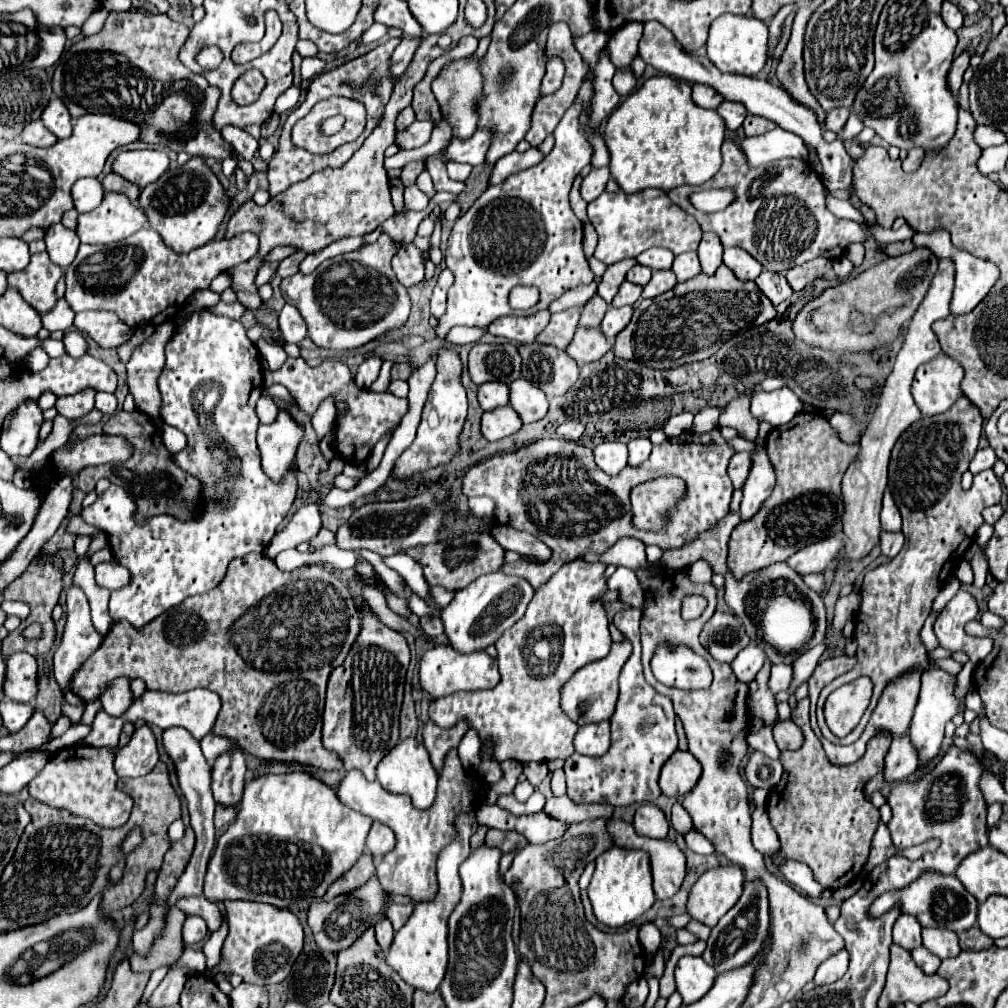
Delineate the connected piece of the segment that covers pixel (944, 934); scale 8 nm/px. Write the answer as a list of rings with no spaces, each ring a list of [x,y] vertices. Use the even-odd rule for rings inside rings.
[[[922,928],[922,944],[942,960],[960,954],[958,936],[948,928]]]

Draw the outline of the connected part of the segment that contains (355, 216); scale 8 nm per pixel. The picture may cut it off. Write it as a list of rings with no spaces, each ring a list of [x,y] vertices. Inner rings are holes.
[[[430,34],[422,40],[420,48],[414,54],[414,60],[410,62],[410,66],[406,68],[406,72],[402,74],[402,78],[398,78],[392,98],[384,108],[382,120],[380,124],[374,128],[374,132],[366,138],[364,148],[358,150],[344,166],[340,168],[324,168],[320,172],[314,172],[310,178],[294,184],[292,188],[288,188],[286,192],[274,196],[268,204],[258,206],[256,202],[248,200],[228,222],[228,232],[226,238],[240,234],[244,230],[254,230],[260,236],[260,252],[250,258],[248,262],[236,266],[230,270],[232,274],[232,288],[238,294],[238,300],[242,300],[242,304],[252,310],[258,318],[260,324],[264,324],[270,330],[278,328],[278,316],[268,310],[260,296],[258,296],[258,288],[254,286],[254,276],[258,272],[258,268],[264,264],[264,256],[282,244],[292,244],[296,248],[306,250],[308,254],[318,252],[322,248],[326,248],[328,244],[332,244],[338,238],[346,238],[346,236],[366,236],[370,232],[374,232],[386,218],[394,216],[394,206],[390,200],[390,184],[388,184],[388,174],[382,168],[384,162],[384,150],[394,144],[396,140],[396,128],[394,122],[398,118],[398,114],[410,106],[412,102],[412,88],[414,84],[418,84],[424,74],[426,68],[430,64],[430,56],[442,56],[442,52],[448,50],[440,50],[438,48],[438,38],[440,34]],[[258,218],[262,218],[262,224],[258,222]]]

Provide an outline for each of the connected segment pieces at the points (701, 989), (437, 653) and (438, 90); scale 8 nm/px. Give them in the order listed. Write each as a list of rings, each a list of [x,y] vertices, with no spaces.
[[[682,956],[676,966],[676,988],[684,1004],[700,1000],[714,984],[716,972],[700,956]]]
[[[434,646],[426,650],[426,654],[420,660],[420,684],[432,698],[448,696],[454,692],[474,692],[482,688],[494,688],[498,680],[500,680],[498,662],[490,658],[484,650],[474,654],[462,654],[450,646]]]
[[[466,58],[466,60],[456,60],[452,64],[448,64],[440,76],[434,80],[432,90],[440,102],[440,108],[444,112],[444,116],[448,118],[450,126],[454,128],[454,136],[458,138],[468,138],[476,132],[476,122],[478,122],[478,114],[476,114],[476,100],[480,98],[482,92],[482,74],[478,70],[478,60],[474,58]]]

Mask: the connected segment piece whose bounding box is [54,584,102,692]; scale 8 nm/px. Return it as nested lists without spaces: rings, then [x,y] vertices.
[[[70,586],[66,592],[66,626],[64,626],[64,634],[62,640],[54,652],[54,678],[58,682],[58,686],[68,692],[70,690],[70,680],[74,676],[74,672],[80,668],[80,664],[102,644],[102,636],[96,632],[96,628],[92,626],[90,620],[90,606],[88,606],[88,598],[82,592],[82,588],[78,586]]]

